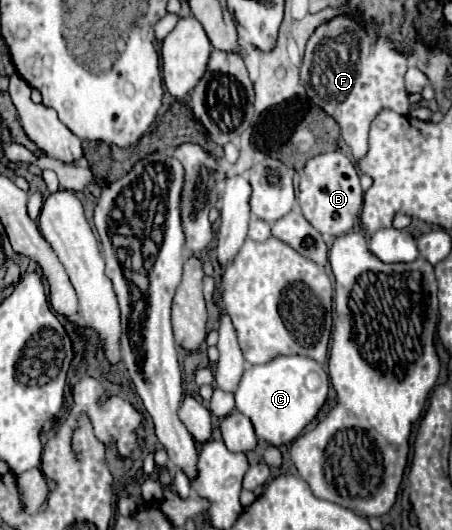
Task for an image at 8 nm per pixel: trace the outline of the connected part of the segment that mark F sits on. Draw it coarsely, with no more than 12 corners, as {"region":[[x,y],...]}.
{"region":[[351,16],[319,26],[307,96],[355,160],[381,108],[409,114],[407,56]]}

